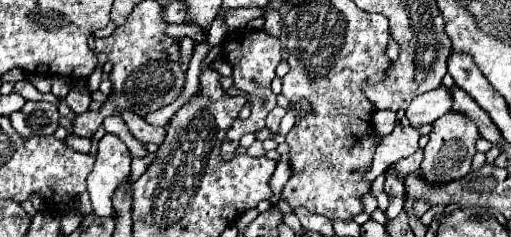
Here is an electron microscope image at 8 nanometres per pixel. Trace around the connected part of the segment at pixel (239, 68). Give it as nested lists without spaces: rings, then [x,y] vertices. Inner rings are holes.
[[[238,29],[228,31],[222,41],[222,53],[226,61],[232,65],[232,79],[238,89],[242,89],[252,99],[252,115],[246,121],[234,121],[230,131],[226,133],[226,139],[222,143],[222,155],[224,159],[232,159],[232,155],[238,149],[238,141],[244,133],[256,133],[264,127],[266,115],[276,107],[276,95],[270,91],[270,83],[276,77],[276,65],[282,61],[282,45],[276,37],[264,33],[264,31],[252,31],[252,29]],[[228,45],[230,51],[228,51]]]

